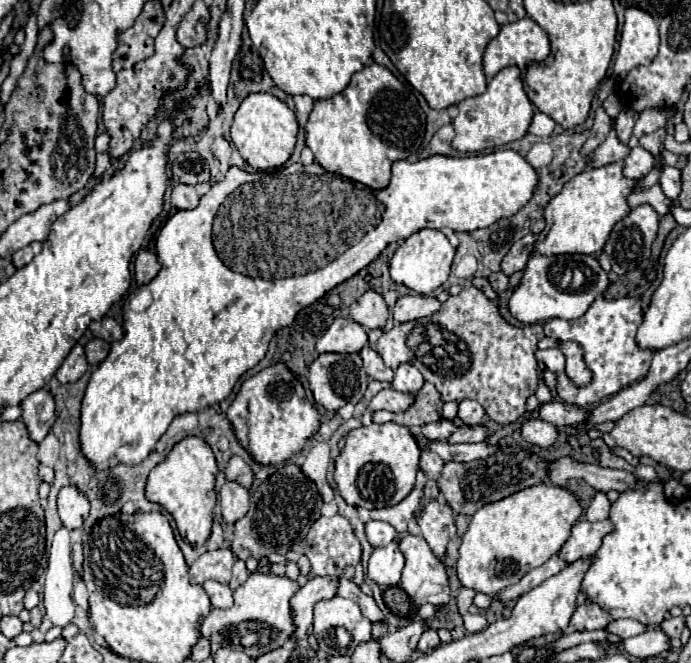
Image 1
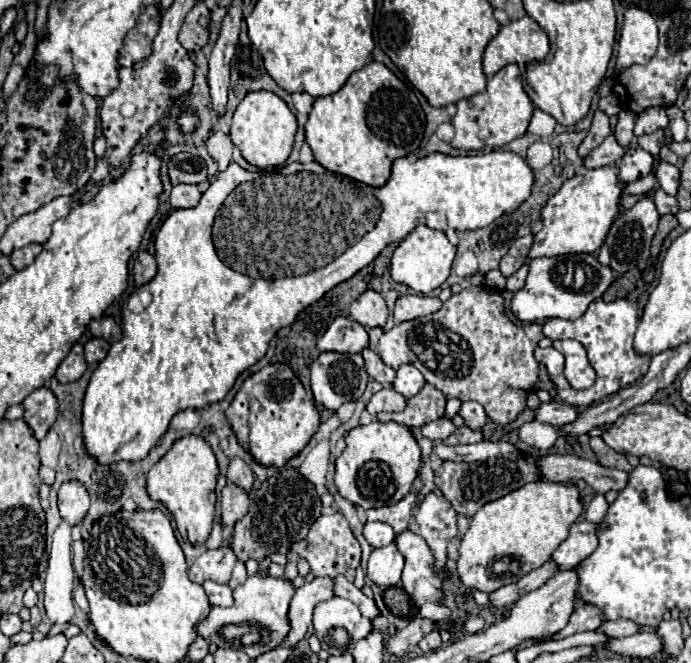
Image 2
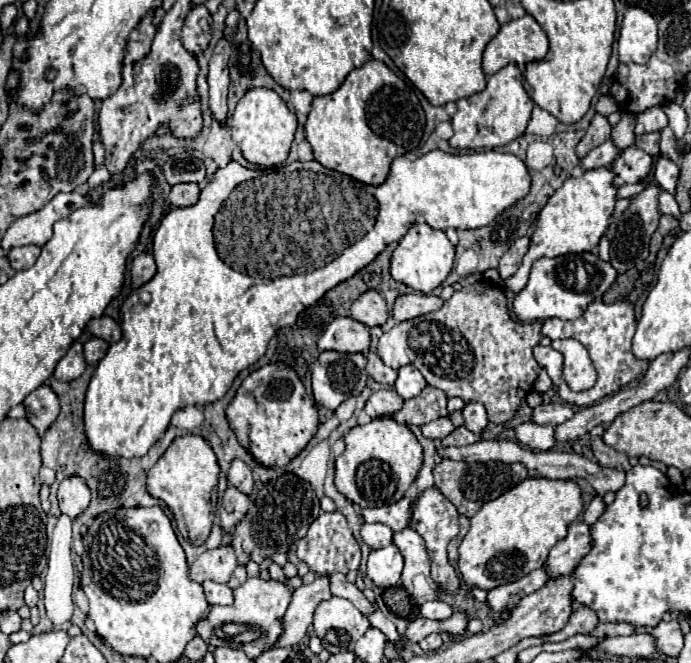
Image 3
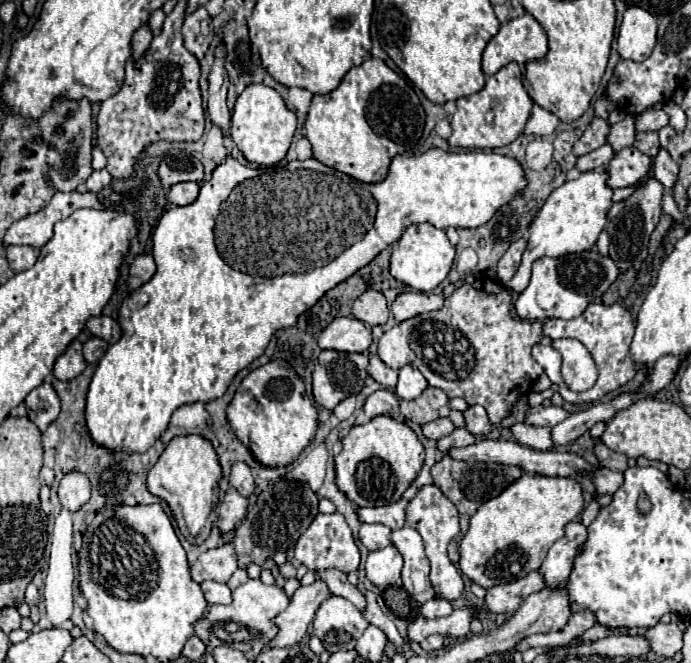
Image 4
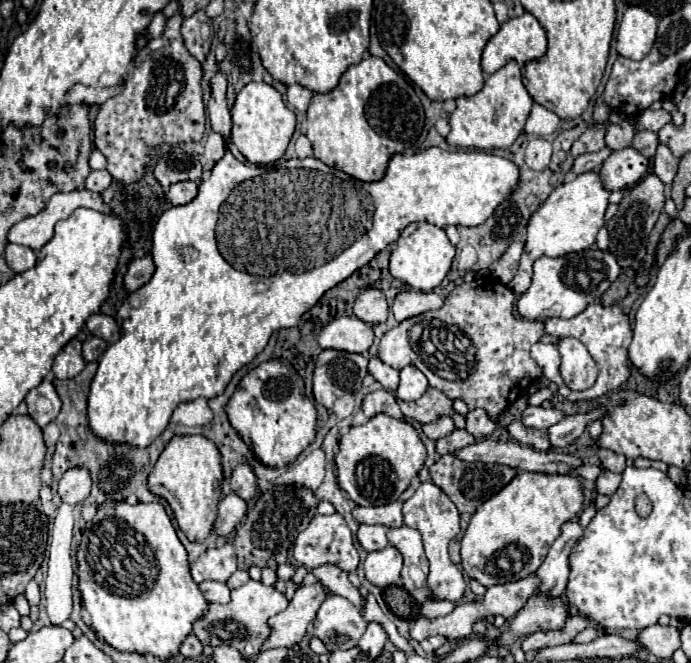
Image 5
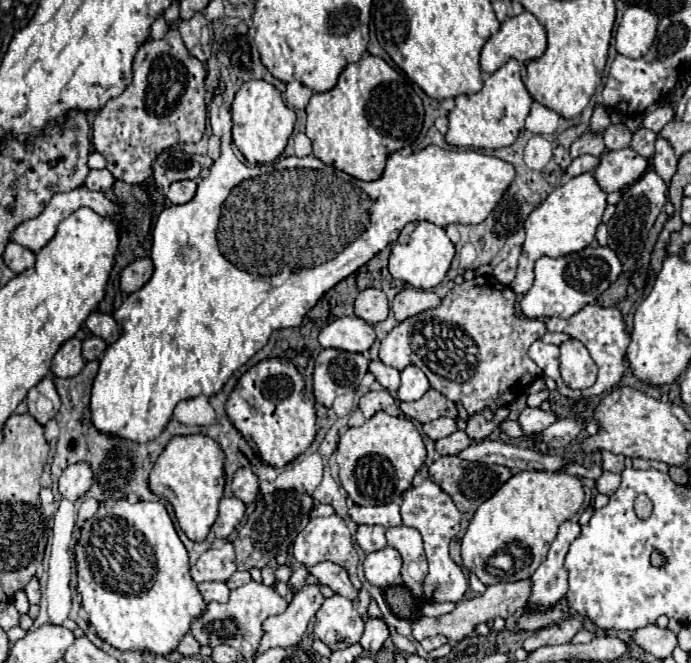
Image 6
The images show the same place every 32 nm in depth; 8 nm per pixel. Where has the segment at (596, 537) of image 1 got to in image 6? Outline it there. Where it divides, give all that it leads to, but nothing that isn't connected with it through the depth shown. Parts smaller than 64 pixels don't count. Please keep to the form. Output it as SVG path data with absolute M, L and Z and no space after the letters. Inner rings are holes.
M568 520L560 526L546 560L532 574L532 596L528 598L528 606L548 608L564 598L568 590L568 570L564 568L564 558L576 536L580 536L580 524L576 520Z

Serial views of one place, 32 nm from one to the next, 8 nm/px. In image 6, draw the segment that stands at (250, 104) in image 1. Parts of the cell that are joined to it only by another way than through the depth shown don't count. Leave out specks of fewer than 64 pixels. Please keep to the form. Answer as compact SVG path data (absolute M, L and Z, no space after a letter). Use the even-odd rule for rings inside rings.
M250 80L236 92L230 112L234 122L232 142L250 164L272 164L282 156L294 130L296 114L282 102L282 94L272 84L264 80Z

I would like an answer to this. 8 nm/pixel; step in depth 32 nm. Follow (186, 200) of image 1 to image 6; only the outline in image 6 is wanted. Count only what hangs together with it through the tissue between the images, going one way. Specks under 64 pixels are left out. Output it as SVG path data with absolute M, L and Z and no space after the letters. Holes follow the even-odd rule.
M180 180L180 182L176 182L176 184L170 186L170 190L168 190L166 196L168 196L168 200L172 204L186 204L186 202L190 202L194 198L196 186L198 184L194 180Z

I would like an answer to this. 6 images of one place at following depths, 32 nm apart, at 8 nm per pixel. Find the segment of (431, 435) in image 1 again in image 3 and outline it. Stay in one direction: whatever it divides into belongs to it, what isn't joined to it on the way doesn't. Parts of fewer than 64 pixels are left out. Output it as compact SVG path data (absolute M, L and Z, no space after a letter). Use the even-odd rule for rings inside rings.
M438 418L438 420L422 426L422 434L430 440L442 440L452 432L454 432L454 424L450 422L450 418Z

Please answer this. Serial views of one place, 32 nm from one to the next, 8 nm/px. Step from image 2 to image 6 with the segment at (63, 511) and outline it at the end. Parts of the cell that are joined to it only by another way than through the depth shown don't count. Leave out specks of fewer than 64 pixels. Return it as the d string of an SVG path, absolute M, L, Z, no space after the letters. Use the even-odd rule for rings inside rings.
M72 464L60 476L60 494L70 502L78 502L92 486L92 470L88 464Z

